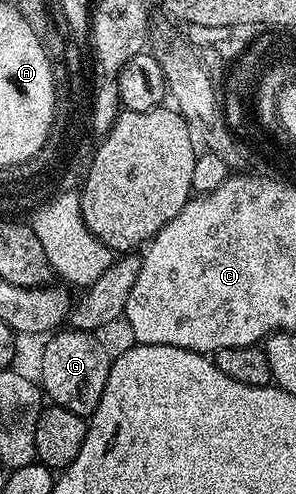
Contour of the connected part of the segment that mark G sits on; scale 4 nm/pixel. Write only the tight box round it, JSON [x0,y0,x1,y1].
[41,329,113,416]

